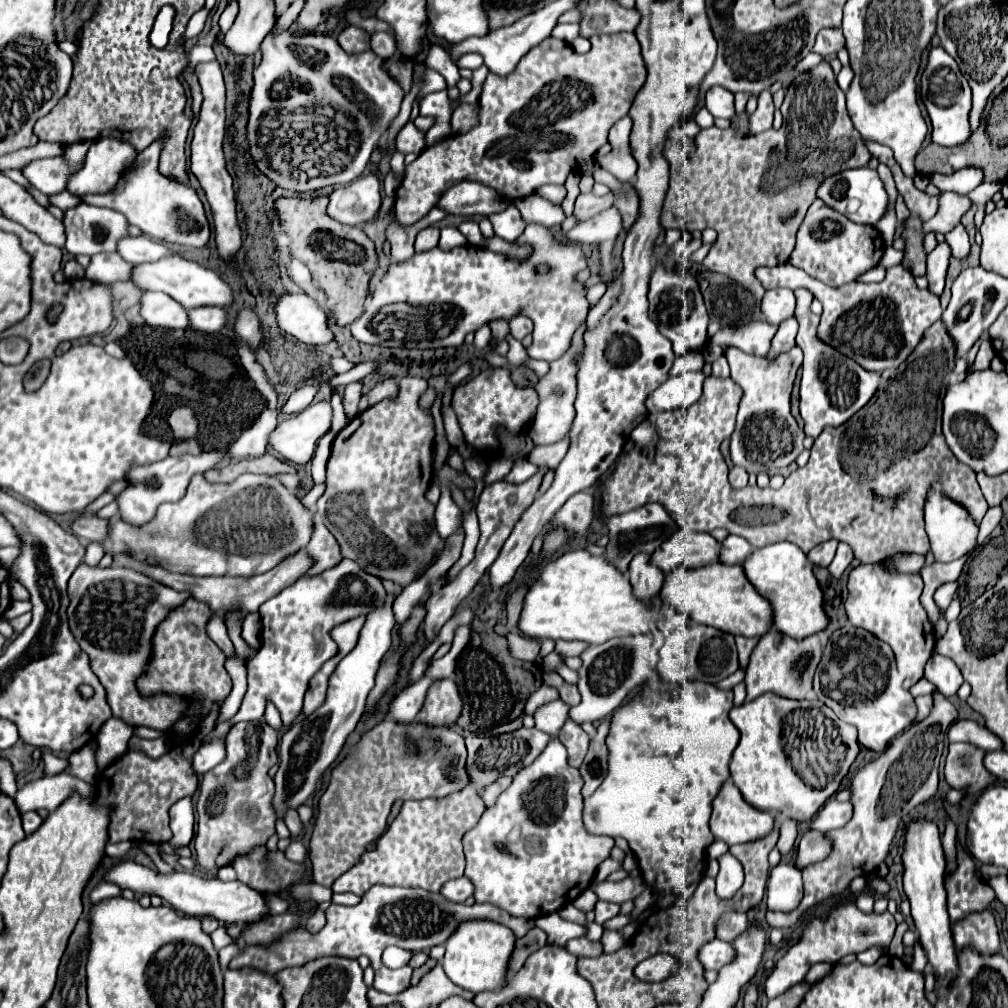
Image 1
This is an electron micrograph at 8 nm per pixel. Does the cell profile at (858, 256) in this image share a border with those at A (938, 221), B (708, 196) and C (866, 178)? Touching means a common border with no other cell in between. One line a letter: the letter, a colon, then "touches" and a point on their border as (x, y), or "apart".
A: apart
B: touches (798, 227)
C: touches (843, 214)

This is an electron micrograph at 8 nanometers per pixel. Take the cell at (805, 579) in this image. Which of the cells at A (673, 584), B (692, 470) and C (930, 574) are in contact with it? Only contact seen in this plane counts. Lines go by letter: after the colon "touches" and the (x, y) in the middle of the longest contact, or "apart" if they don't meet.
A: touches (758, 593)
B: touches (767, 544)
C: apart

